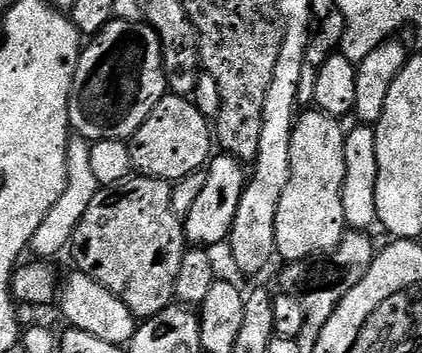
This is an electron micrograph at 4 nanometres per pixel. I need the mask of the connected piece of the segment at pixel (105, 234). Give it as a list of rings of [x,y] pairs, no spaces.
[[[138,174],[95,193],[67,248],[73,254],[72,266],[115,293],[138,321],[163,313],[174,302],[175,277],[186,250],[183,219],[173,208],[170,180]]]

